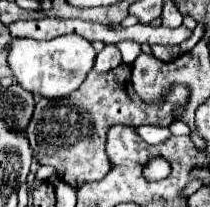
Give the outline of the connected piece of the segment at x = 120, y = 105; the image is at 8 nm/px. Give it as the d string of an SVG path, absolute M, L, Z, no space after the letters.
M119 65L117 69L111 69L107 73L91 71L87 75L87 79L85 79L85 83L77 91L73 91L73 95L67 95L65 99L45 99L45 97L39 99L35 103L33 119L29 121L29 127L27 127L27 139L31 143L33 155L39 161L39 165L55 167L57 169L57 177L61 181L65 181L67 185L71 185L73 189L77 189L83 183L103 179L109 173L111 163L109 163L109 157L105 155L105 141L107 141L107 131L113 125L121 123L121 125L159 125L159 127L169 127L171 123L175 123L179 119L179 115L175 111L179 107L187 105L189 87L185 87L185 85L171 87L171 91L167 93L165 101L155 105L155 103L141 101L141 97L133 91L129 75L131 75L131 69L127 69L125 65Z

